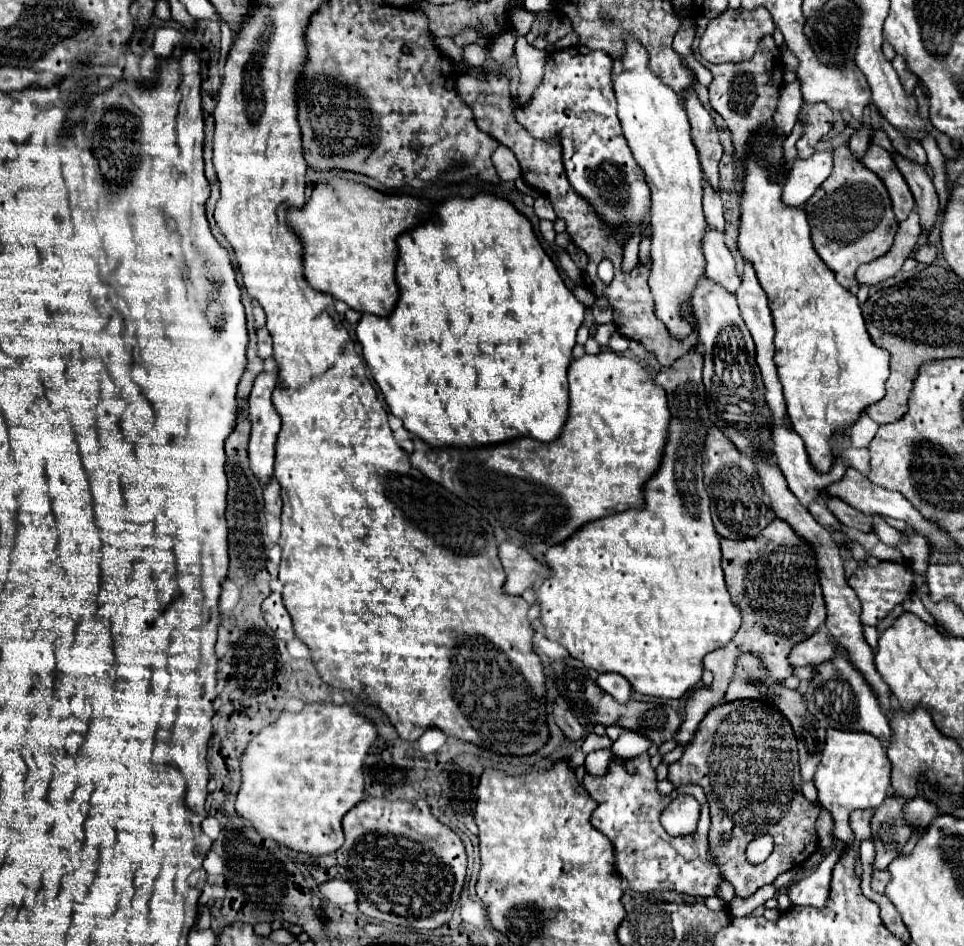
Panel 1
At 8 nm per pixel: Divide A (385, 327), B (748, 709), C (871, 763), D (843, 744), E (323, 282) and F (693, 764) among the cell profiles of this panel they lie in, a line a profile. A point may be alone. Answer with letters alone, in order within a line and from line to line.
A
B F
C D
E

